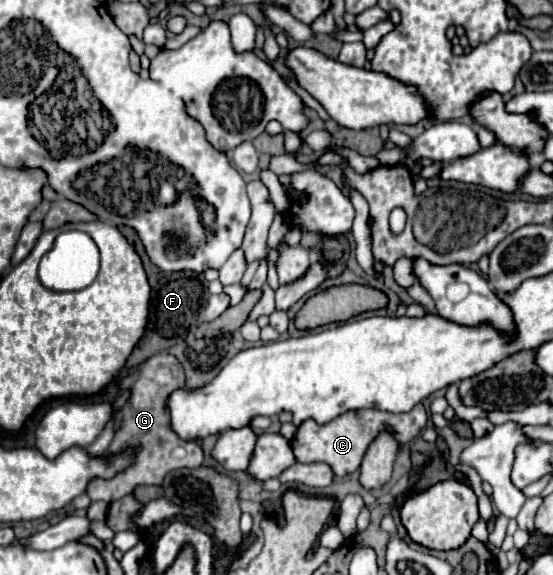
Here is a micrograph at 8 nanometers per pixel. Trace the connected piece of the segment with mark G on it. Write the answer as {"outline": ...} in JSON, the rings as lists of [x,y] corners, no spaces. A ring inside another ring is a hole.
{"outline":[[[162,352],[152,358],[148,358],[138,378],[132,384],[130,398],[126,400],[122,408],[122,426],[116,430],[116,436],[110,444],[110,452],[120,452],[126,446],[140,446],[136,452],[136,460],[130,468],[116,474],[112,480],[92,480],[88,486],[88,494],[92,500],[104,500],[114,502],[120,500],[126,494],[132,494],[136,486],[140,484],[162,484],[162,478],[176,468],[198,468],[202,464],[202,448],[198,442],[182,442],[172,430],[170,430],[170,416],[166,408],[166,398],[172,390],[184,386],[184,370],[180,362]]]}

